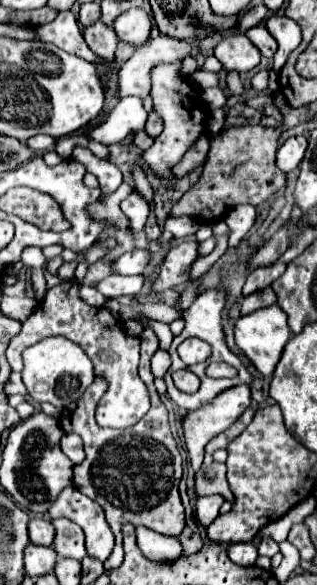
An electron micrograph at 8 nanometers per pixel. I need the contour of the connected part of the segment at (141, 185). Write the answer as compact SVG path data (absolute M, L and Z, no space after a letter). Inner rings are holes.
M136 163L136 167L134 167L136 191L138 191L138 193L142 193L142 195L148 199L148 203L150 203L150 211L154 211L154 203L152 203L152 187L150 187L150 183L148 183L146 175L140 171L140 167L138 167L138 165L140 165L140 163Z

